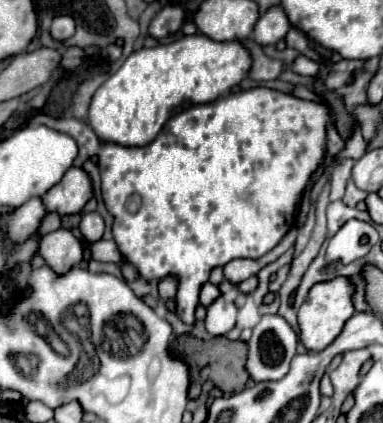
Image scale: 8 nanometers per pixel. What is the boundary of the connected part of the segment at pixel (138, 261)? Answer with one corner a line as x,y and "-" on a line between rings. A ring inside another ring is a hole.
251,88
251,90
239,90
239,92
231,92
227,96
221,96
219,100
211,102
211,104
199,104
199,106
189,106
187,110
175,114
163,128
163,132
159,132
159,136
143,148
125,148
119,144
101,144
95,138
95,132
77,118
51,118
49,114
37,112
31,118
31,124
47,124
59,132
67,132
69,136
73,136
79,144
79,156
75,166
79,166
79,158
89,158
89,156
97,156
97,166
101,172
101,196
103,202
109,210
109,214
115,218
113,220
113,240
119,246
121,256
125,258
125,262
133,264
139,272
139,276
145,282
151,284
159,284
163,278
173,276
177,278
177,294
175,294
175,314
185,322
185,324
195,324
195,310
199,306
199,292
201,286
209,280
209,274
213,268
217,266
225,266
227,262
235,260
235,258
261,258
263,254
267,254
269,250
273,250
279,240
283,238
283,234
287,234
287,230
293,226
293,216
297,210
297,204
301,200
301,194
305,190
305,184
309,182
311,174
317,170
317,166
321,164
323,156
325,156
325,142
327,142
327,122
329,122
329,108
311,100
301,100
295,98
291,94
283,94
277,90
269,90
269,88
-
133,202
139,202
137,208
133,208

